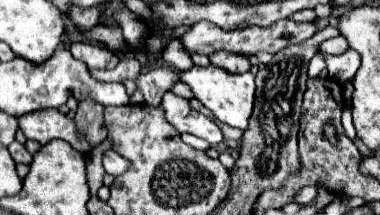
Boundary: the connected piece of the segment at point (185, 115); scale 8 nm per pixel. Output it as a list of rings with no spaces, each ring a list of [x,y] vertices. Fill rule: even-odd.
[[[166,93],[162,107],[166,111],[168,121],[172,121],[172,125],[180,133],[192,133],[196,137],[206,139],[210,145],[218,145],[222,141],[220,127],[212,119],[194,111],[186,99],[182,99],[174,93]]]

